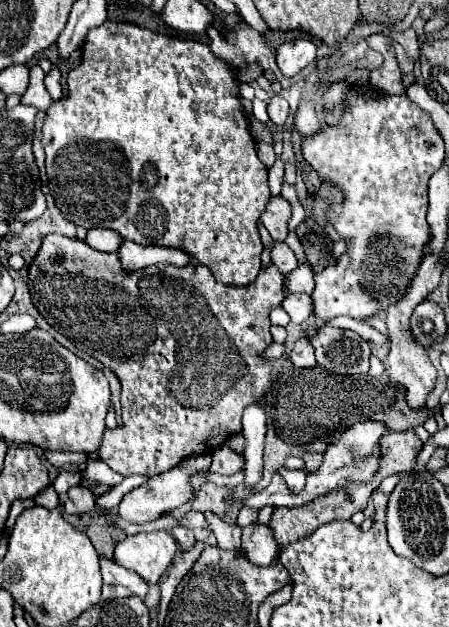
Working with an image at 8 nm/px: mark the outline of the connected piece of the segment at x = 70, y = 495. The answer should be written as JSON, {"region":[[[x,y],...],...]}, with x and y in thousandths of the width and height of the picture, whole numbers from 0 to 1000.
{"region":[[[163,775],[149,785],[149,794],[140,801],[140,813],[149,820],[167,820],[167,823],[203,820],[207,810],[212,810],[212,791],[198,778],[185,778],[185,775]]]}

